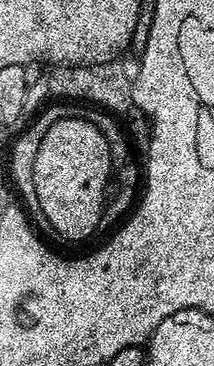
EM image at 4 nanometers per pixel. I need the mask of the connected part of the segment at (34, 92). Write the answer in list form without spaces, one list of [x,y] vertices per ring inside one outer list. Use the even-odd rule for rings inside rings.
[[[116,48],[116,52],[112,52],[112,56],[108,56],[108,60],[91,64],[90,67],[62,67],[60,65],[47,67],[43,71],[46,73],[29,79],[25,109],[36,110],[47,100],[67,100],[68,98],[90,102],[89,105],[113,114],[121,114],[120,112],[131,109],[133,105],[132,82],[136,79],[139,69],[139,59],[131,51],[119,50],[119,48]]]

